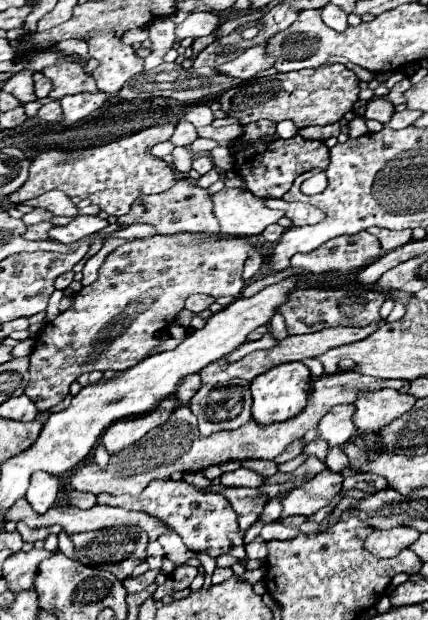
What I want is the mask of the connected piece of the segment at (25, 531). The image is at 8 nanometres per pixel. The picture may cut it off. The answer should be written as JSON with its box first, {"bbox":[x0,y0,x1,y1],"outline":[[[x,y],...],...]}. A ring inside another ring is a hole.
{"bbox":[18,522,60,542],"outline":[[[18,522],[18,532],[20,532],[20,536],[22,536],[22,540],[24,542],[42,542],[48,534],[52,534],[52,532],[58,532],[60,528],[30,528],[30,526],[26,526],[24,522]]]}

